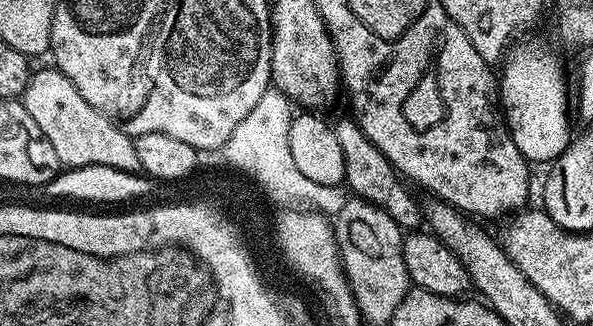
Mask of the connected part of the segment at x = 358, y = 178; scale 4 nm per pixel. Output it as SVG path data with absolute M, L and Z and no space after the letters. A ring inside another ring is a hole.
M353 118L335 120L333 124L334 134L340 142L341 153L344 155L343 180L355 192L353 193L359 200L364 200L380 209L385 210L391 218L400 217L402 211L408 211L408 217L416 217L423 220L421 204L410 195L405 182L397 173L397 170L386 156L364 135ZM406 187L406 188L405 188Z

